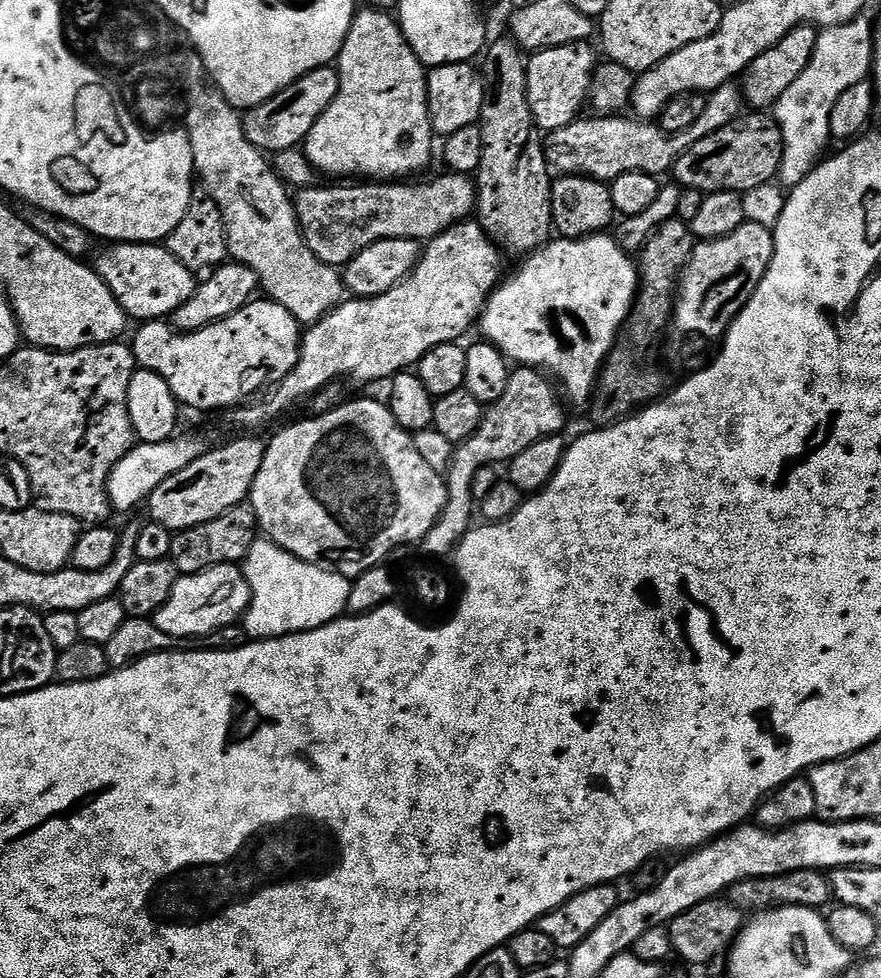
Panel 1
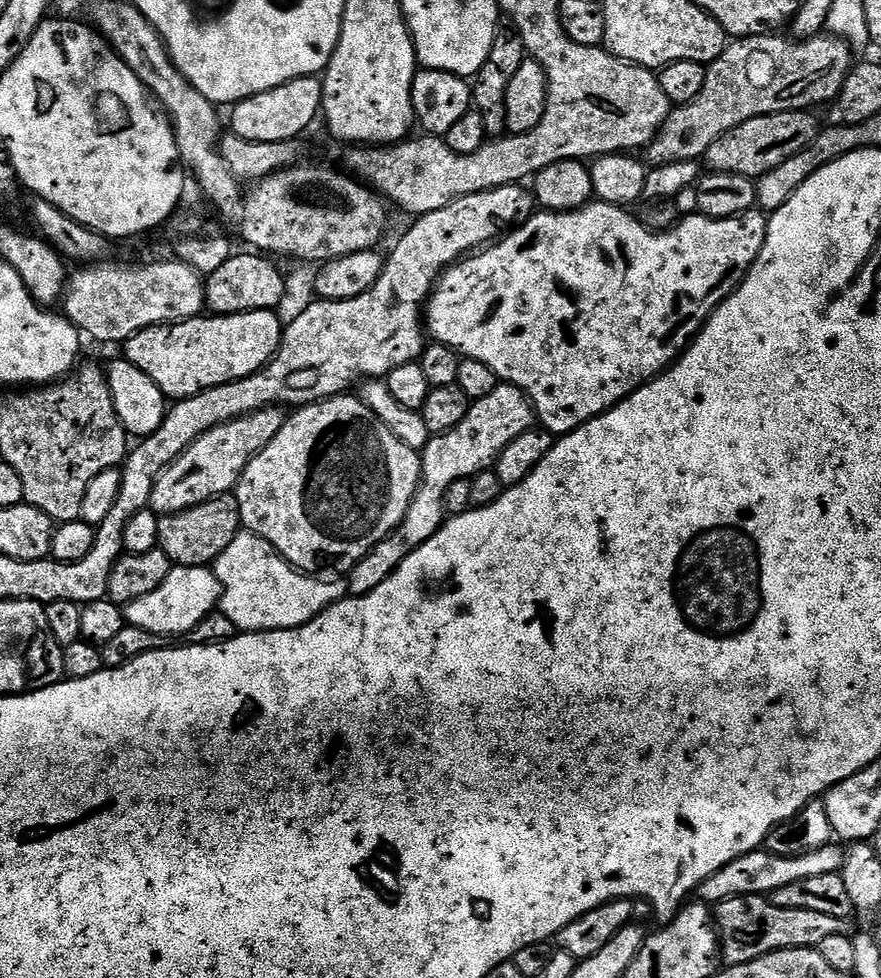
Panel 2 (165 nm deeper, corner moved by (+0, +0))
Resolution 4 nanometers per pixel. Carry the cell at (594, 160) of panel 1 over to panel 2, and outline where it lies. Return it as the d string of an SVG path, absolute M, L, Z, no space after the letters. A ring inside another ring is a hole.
M769 34L766 36L745 36L743 38L733 39L728 47L724 49L724 53L722 53L713 64L707 65L706 86L702 90L702 94L698 94L698 98L694 98L694 102L673 107L672 111L669 112L666 122L656 131L655 138L648 144L646 149L647 163L655 166L658 164L669 164L670 162L686 162L687 160L699 161L707 154L709 146L714 142L718 142L718 138L722 138L722 134L726 134L730 130L742 126L742 122L750 122L750 118L758 118L762 114L812 110L815 109L815 104L831 105L833 101L835 101L837 94L842 90L842 86L848 77L848 71L852 69L854 63L854 57L852 57L852 55L854 55L853 49L845 42L845 40L839 40L837 36L831 34L821 34L814 38L810 38L809 40L798 40L795 38L783 40L782 37L783 35L780 34Z

